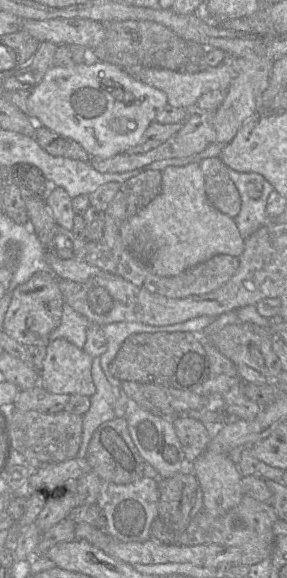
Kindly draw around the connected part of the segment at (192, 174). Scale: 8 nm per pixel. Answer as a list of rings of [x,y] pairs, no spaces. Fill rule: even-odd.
[[[199,163],[165,168],[162,171],[159,194],[144,209],[130,218],[129,224],[135,230],[135,237],[148,243],[145,264],[163,277],[178,275],[216,255],[239,258],[244,250],[245,239],[240,235],[234,219],[221,213],[210,203]]]

